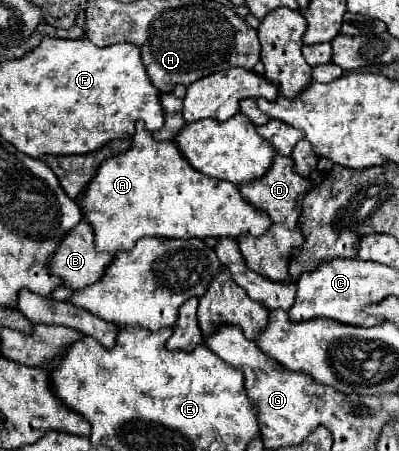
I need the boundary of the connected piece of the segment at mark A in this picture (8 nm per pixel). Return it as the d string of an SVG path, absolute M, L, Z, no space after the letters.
M143 121L135 123L135 133L131 137L131 147L117 155L105 159L87 189L81 195L81 211L83 221L93 227L95 233L95 249L115 253L119 249L135 247L135 241L141 237L167 237L167 239L193 239L193 237L233 237L253 235L259 237L267 231L269 219L265 213L259 213L253 205L249 205L239 189L221 179L213 179L197 173L173 145L173 141L155 141L153 135L145 129Z

